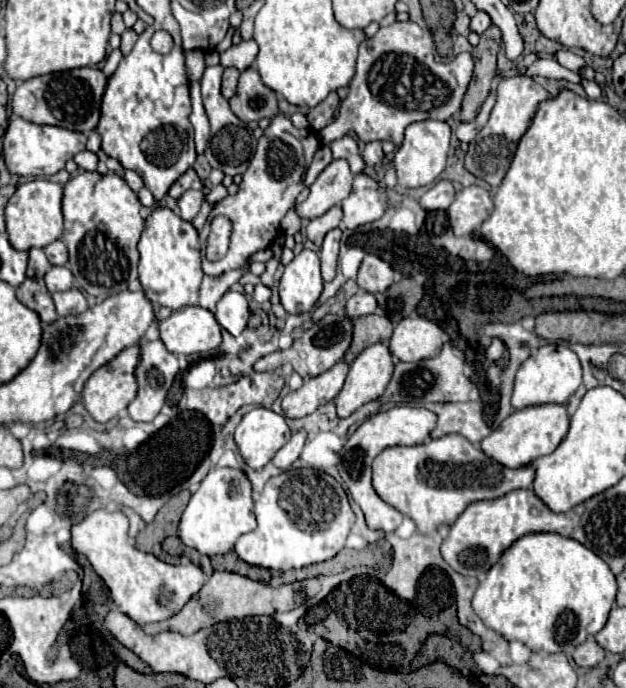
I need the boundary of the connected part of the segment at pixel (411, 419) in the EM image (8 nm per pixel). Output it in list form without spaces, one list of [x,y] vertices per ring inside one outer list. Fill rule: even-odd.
[[[400,405],[400,407],[392,407],[388,411],[380,411],[372,417],[368,417],[350,437],[348,441],[344,443],[342,447],[342,453],[340,453],[340,463],[338,463],[338,471],[340,471],[340,477],[342,481],[348,485],[350,493],[352,493],[352,499],[360,505],[360,509],[364,511],[366,515],[366,523],[370,529],[382,529],[386,533],[394,531],[404,515],[394,509],[392,505],[384,503],[378,493],[374,491],[372,487],[372,459],[386,447],[390,445],[416,445],[416,443],[424,443],[428,437],[430,437],[430,431],[434,429],[436,425],[436,417],[434,413],[430,413],[428,409],[424,407],[408,407],[408,405]]]

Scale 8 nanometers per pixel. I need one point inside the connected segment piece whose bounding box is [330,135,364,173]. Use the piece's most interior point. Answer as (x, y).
(346, 148)

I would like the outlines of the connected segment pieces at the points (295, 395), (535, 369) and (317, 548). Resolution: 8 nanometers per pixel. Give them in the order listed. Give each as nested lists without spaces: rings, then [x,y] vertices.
[[[338,361],[332,369],[328,369],[326,373],[312,377],[308,381],[304,381],[304,385],[296,391],[290,391],[284,399],[282,399],[282,411],[286,417],[306,417],[310,413],[314,413],[320,405],[332,401],[348,375],[348,363],[346,361]]]
[[[546,343],[520,365],[516,373],[512,405],[514,409],[524,409],[544,403],[566,403],[580,383],[582,383],[582,367],[578,355],[566,343]]]
[[[288,469],[280,473],[278,477],[272,477],[264,491],[254,493],[252,487],[252,498],[254,501],[253,513],[256,515],[258,527],[246,535],[242,535],[236,541],[234,551],[238,557],[250,565],[258,567],[268,567],[268,569],[278,569],[278,571],[288,571],[288,569],[298,569],[306,567],[312,563],[320,563],[326,559],[332,559],[338,551],[344,549],[346,537],[356,521],[356,515],[348,503],[348,495],[342,489],[342,485],[330,477],[328,473],[316,471],[316,469]]]

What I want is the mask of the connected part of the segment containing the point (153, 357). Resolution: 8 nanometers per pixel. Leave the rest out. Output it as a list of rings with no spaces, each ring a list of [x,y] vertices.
[[[154,341],[154,343],[142,345],[142,359],[140,359],[140,365],[136,367],[138,395],[128,405],[128,413],[130,413],[130,417],[134,421],[152,421],[160,413],[160,409],[166,403],[166,393],[168,393],[176,373],[178,373],[178,359],[176,359],[176,355],[166,351],[162,341]]]

